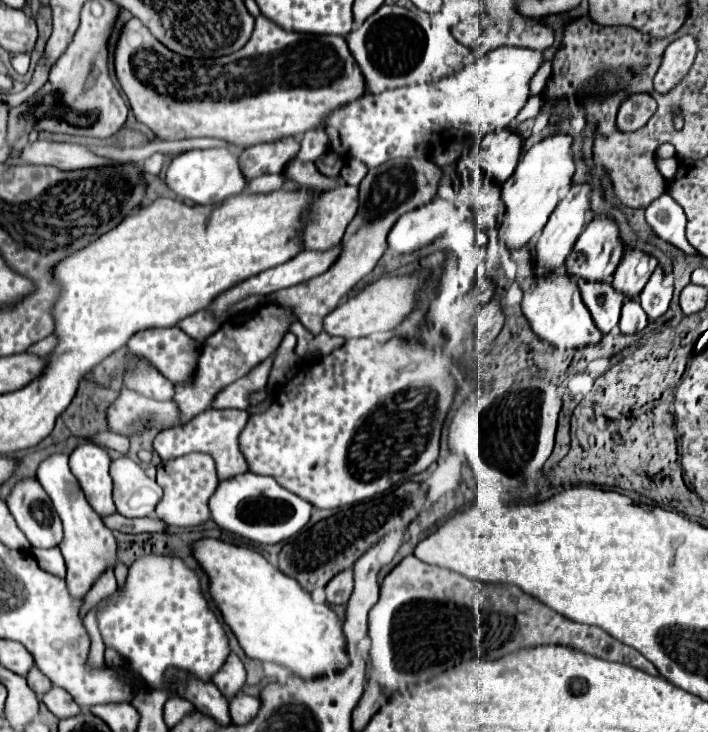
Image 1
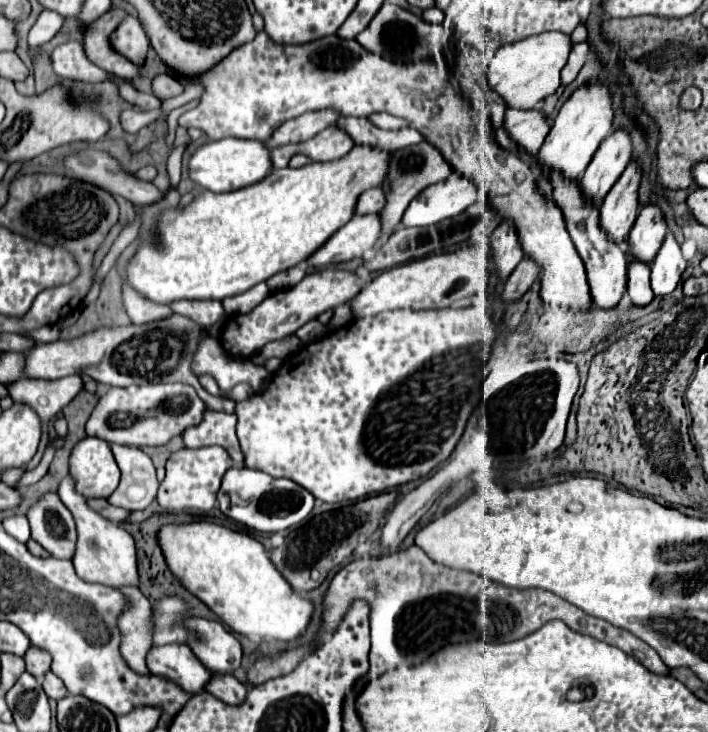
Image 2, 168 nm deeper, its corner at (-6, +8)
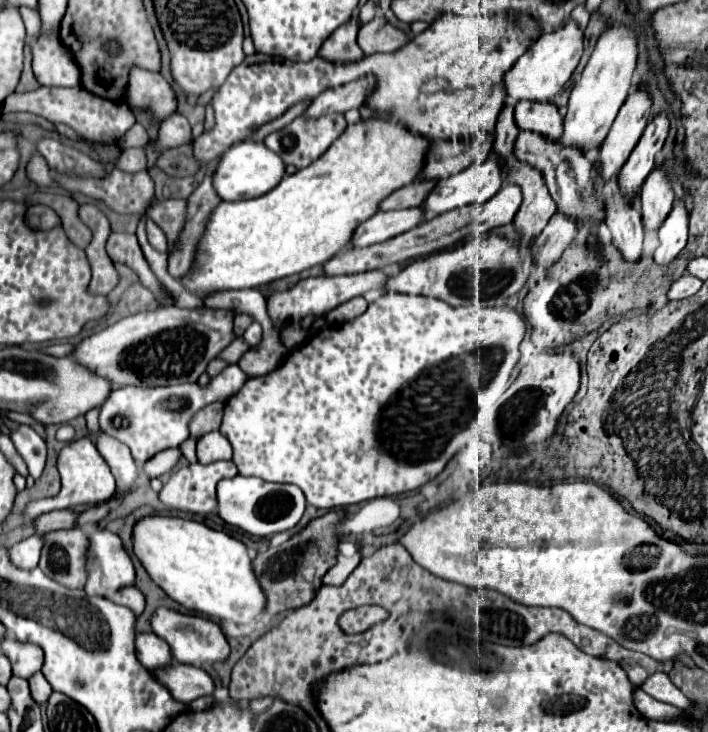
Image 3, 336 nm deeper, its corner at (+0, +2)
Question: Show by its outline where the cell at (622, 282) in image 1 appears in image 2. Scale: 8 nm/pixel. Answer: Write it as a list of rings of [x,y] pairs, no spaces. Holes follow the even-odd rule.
[[[654,206],[642,208],[634,222],[634,228],[630,230],[630,238],[626,240],[628,260],[652,264],[664,242],[664,236],[666,224],[662,220],[662,212]]]

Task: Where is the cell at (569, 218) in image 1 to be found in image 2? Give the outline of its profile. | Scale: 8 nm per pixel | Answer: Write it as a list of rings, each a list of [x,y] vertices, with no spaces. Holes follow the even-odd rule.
[[[622,130],[612,132],[600,144],[584,176],[578,182],[582,194],[588,200],[592,200],[592,204],[600,204],[606,192],[610,192],[610,188],[616,184],[618,176],[626,170],[630,162],[630,152],[632,152],[630,136]]]

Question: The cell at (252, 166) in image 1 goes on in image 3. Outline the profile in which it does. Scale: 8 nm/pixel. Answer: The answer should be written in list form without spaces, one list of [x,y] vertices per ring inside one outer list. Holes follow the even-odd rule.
[[[362,76],[344,86],[328,88],[328,90],[324,90],[324,94],[320,94],[318,98],[312,100],[312,104],[308,106],[308,110],[304,114],[310,118],[318,118],[318,116],[332,114],[332,112],[344,114],[346,110],[360,108],[374,86],[376,86],[374,76]]]

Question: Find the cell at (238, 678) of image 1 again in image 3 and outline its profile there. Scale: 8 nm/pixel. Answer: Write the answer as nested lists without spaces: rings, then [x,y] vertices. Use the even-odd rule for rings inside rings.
[[[158,608],[152,614],[150,624],[152,624],[152,632],[168,642],[170,652],[172,652],[172,660],[176,660],[176,662],[200,666],[202,662],[222,662],[230,654],[230,646],[228,646],[224,634],[220,632],[218,622],[214,622],[210,618],[180,614],[170,608]]]

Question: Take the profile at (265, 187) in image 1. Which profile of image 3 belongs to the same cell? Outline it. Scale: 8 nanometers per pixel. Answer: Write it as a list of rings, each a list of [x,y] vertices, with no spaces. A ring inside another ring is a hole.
[[[326,114],[326,116],[320,116],[320,118],[298,116],[286,128],[268,134],[264,144],[272,152],[276,152],[286,164],[292,164],[292,166],[296,166],[300,170],[300,168],[310,166],[316,158],[320,158],[330,148],[330,144],[344,132],[344,128],[346,128],[344,114]]]

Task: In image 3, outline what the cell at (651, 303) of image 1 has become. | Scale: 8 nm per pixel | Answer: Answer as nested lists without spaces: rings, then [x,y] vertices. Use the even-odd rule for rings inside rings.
[[[686,190],[684,196],[678,202],[674,202],[674,208],[670,210],[668,218],[662,222],[662,226],[658,230],[660,244],[654,252],[654,260],[658,264],[668,264],[686,246],[686,240],[688,240],[688,212],[690,212],[688,202],[690,202],[690,198],[692,196]]]

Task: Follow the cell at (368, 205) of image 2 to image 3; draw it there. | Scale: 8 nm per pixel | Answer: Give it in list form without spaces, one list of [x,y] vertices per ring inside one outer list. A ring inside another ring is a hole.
[[[416,180],[408,186],[396,190],[394,194],[390,194],[380,204],[380,210],[400,210],[400,208],[420,206],[426,200],[426,196],[432,192],[434,186],[436,186],[436,180]]]

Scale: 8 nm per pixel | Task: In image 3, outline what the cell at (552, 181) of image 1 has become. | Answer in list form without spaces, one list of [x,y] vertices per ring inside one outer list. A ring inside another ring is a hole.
[[[614,24],[600,34],[580,80],[572,88],[568,112],[564,116],[564,134],[560,142],[580,146],[586,154],[592,154],[592,150],[600,146],[600,142],[610,132],[610,126],[618,110],[632,88],[636,60],[638,60],[638,38],[634,30],[628,30],[622,24]]]

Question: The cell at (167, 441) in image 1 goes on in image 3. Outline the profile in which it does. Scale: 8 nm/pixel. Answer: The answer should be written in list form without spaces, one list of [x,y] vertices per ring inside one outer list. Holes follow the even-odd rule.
[[[208,432],[202,438],[198,438],[196,454],[202,464],[210,464],[216,460],[232,460],[232,446],[228,438],[220,432]]]

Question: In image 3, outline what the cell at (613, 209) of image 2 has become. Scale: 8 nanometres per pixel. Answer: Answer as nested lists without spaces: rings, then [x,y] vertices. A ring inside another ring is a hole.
[[[660,112],[648,122],[642,138],[638,140],[636,148],[632,150],[630,158],[626,160],[620,172],[620,188],[624,196],[636,196],[640,192],[640,186],[654,168],[656,154],[664,146],[668,130],[670,130],[668,112]]]

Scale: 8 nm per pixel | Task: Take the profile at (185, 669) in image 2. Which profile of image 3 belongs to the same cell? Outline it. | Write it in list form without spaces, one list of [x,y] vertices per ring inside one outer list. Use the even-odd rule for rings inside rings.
[[[152,632],[150,634],[136,634],[136,658],[148,670],[166,666],[172,660],[168,644]]]

